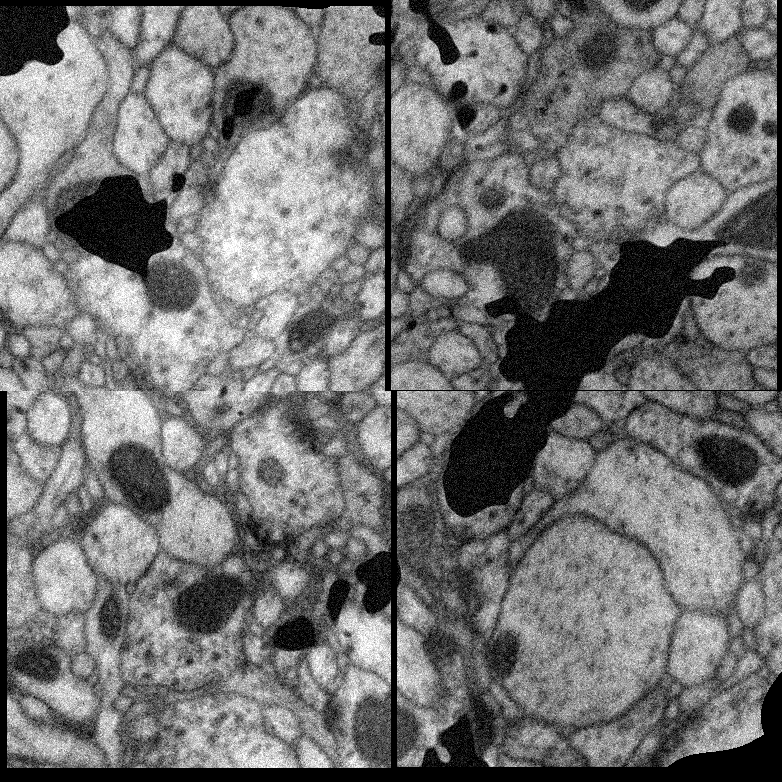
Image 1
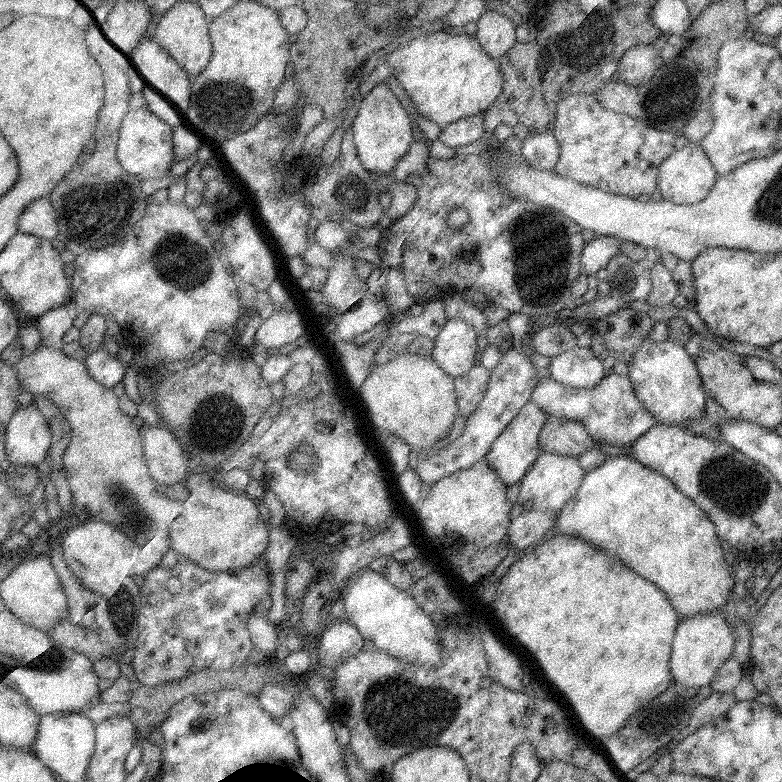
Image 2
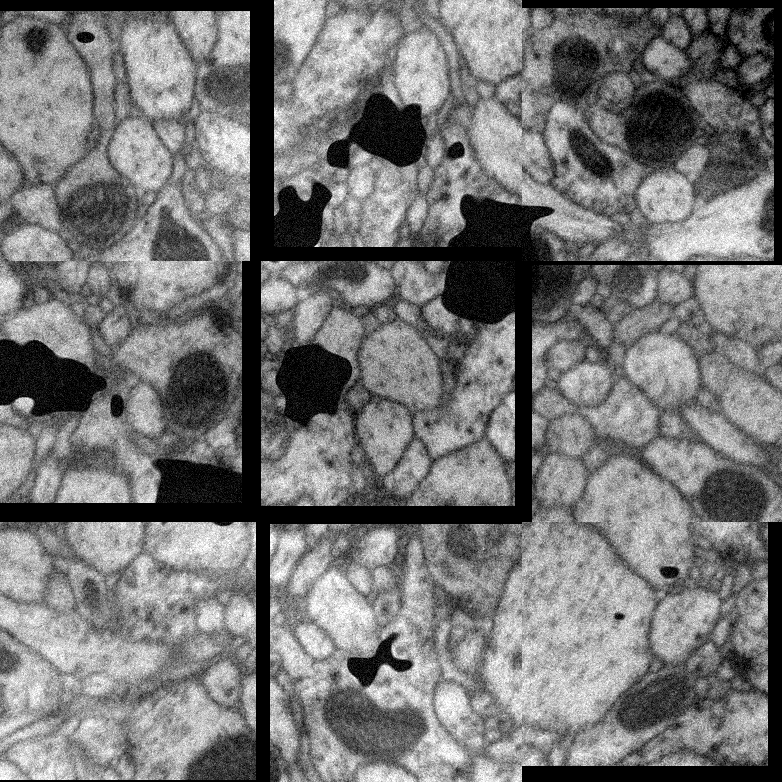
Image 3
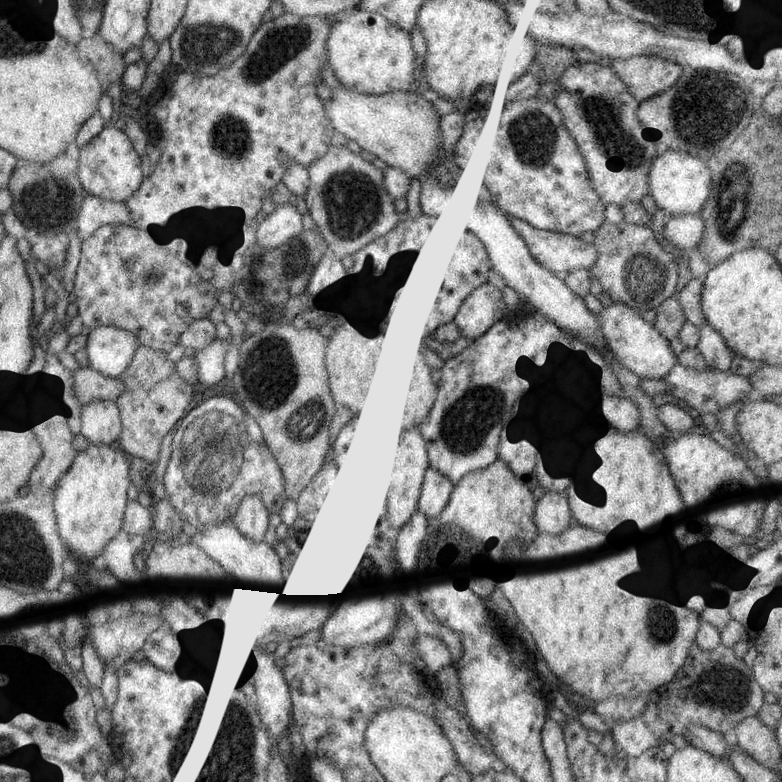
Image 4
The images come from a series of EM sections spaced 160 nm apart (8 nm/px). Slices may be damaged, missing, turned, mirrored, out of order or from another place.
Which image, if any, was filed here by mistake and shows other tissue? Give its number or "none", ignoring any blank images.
none

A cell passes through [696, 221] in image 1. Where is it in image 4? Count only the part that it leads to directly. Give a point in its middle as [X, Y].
[679, 184]

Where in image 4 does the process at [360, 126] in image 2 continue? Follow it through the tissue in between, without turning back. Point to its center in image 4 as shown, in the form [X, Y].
[370, 56]

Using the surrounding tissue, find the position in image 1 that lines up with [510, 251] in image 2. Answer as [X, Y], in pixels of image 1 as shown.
[499, 261]

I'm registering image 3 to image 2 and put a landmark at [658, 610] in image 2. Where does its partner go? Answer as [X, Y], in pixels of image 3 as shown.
[641, 604]

